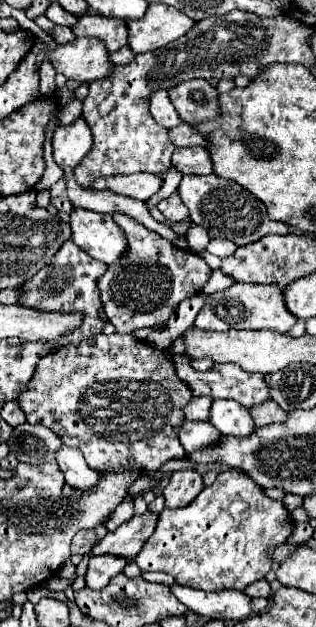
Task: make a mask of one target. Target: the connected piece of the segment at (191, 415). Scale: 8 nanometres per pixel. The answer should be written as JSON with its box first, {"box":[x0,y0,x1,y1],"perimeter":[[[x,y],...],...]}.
{"box":[183,396,213,422],"perimeter":[[[199,396],[199,398],[193,398],[193,400],[183,408],[185,418],[187,418],[187,420],[199,420],[199,422],[205,422],[207,416],[209,416],[211,404],[213,404],[213,398],[211,398],[211,396]]]}

